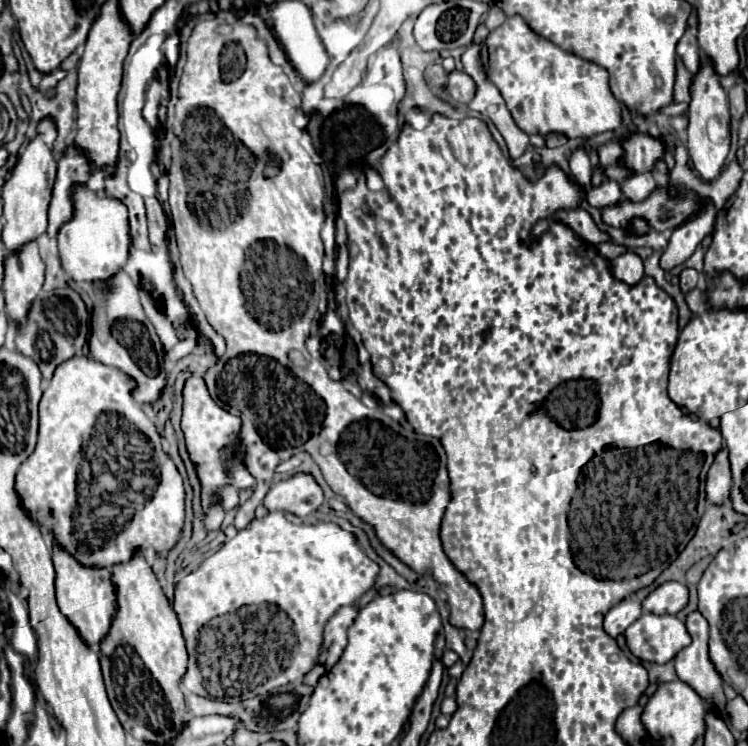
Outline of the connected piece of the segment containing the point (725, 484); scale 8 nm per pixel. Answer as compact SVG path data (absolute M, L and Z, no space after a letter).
M721 448L715 456L715 462L711 464L711 470L707 474L707 500L713 504L721 504L729 500L731 492L731 468L729 468L729 458L727 450Z

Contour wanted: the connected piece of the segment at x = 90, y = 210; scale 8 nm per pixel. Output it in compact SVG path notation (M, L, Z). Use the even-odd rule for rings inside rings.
M85 184L73 188L73 220L63 224L57 232L57 246L61 256L63 270L81 282L107 280L127 262L129 254L129 224L127 208L111 196L101 196L95 190L89 190Z

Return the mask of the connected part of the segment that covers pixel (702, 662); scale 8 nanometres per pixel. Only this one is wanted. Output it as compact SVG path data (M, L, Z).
M691 612L685 618L691 644L681 648L675 656L677 676L689 684L709 708L717 708L723 714L725 696L721 688L721 676L715 672L715 666L709 660L709 626L701 612Z

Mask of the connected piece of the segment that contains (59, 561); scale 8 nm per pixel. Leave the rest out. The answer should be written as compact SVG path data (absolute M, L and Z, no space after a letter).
M53 540L53 566L57 572L55 592L61 612L79 630L81 638L89 646L97 646L109 632L111 620L115 616L115 586L111 582L111 570L85 568L83 564L77 564L77 560L73 560L73 556L69 556L69 552L65 552L65 548L61 548L55 540Z

